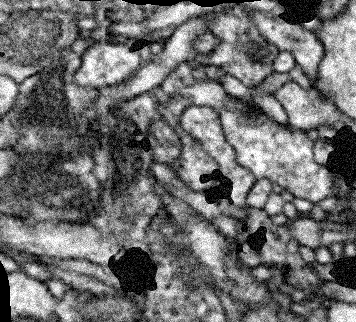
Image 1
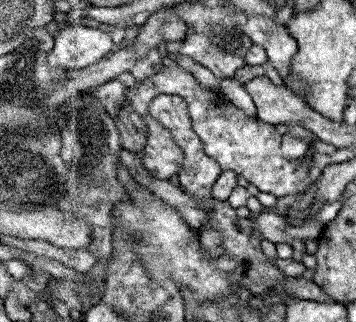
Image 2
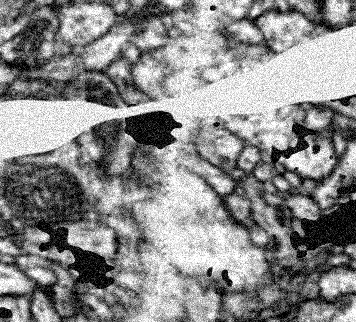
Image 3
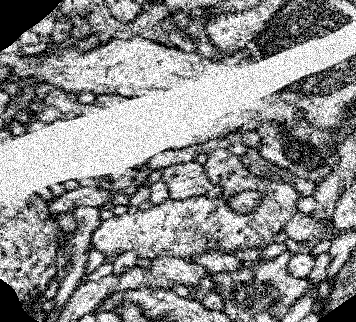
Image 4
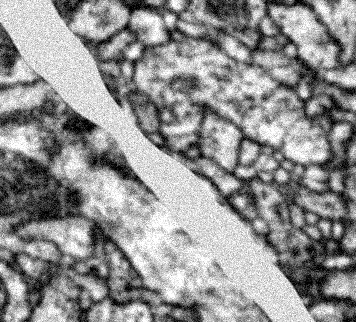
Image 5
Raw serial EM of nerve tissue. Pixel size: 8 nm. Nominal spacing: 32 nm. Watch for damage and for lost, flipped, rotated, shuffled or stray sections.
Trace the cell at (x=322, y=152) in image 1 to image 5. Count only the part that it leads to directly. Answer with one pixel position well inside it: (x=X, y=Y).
(x=318, y=105)

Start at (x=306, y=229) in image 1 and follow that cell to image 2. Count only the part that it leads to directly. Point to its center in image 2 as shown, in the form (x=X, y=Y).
(x=273, y=225)

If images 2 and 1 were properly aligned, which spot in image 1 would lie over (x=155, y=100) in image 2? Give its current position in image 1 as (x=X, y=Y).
(x=186, y=112)

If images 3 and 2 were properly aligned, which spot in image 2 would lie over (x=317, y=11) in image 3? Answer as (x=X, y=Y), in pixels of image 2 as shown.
(x=309, y=94)

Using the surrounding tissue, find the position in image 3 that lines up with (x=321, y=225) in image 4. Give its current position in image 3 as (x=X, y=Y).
(x=127, y=22)

